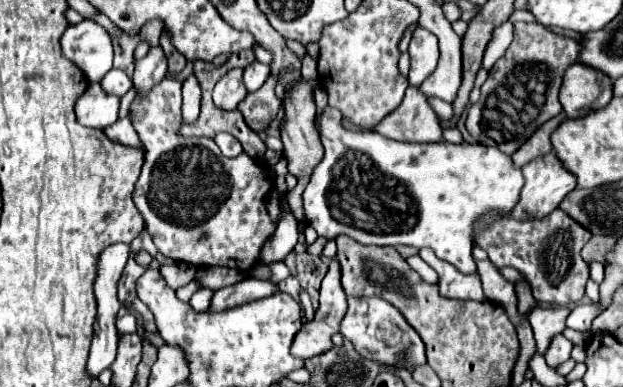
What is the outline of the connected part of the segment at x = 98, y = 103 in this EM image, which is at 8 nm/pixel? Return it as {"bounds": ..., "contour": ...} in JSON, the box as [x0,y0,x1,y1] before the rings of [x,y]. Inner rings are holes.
{"bounds":[74,83,120,129],"contour":[[[88,83],[88,89],[84,95],[80,95],[80,101],[76,101],[74,111],[78,123],[86,127],[106,129],[118,119],[118,107],[120,97],[104,93],[100,83]]]}

